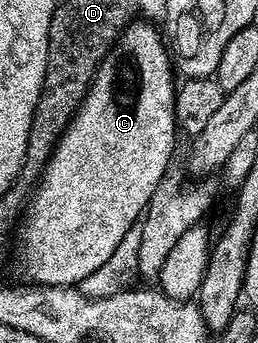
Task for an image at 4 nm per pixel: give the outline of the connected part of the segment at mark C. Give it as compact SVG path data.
M134 20L117 35L116 42L109 47L105 53L105 59L97 66L93 74L93 81L89 83L89 90L85 93L85 98L77 106L69 123L66 124L60 140L49 153L49 159L45 161L39 177L36 179L33 194L28 195L27 205L19 218L19 234L21 230L21 270L26 274L30 283L38 286L72 286L76 287L83 279L90 276L91 272L102 267L111 254L118 247L120 240L126 235L127 230L136 222L141 222L143 215L148 211L154 201L157 189L161 186L161 181L165 178L165 173L169 170L169 161L173 158L173 148L179 139L179 127L175 116L175 100L177 99L177 86L175 79L175 66L171 61L171 51L163 41L163 34L157 30L152 21Z

